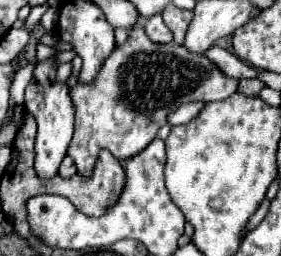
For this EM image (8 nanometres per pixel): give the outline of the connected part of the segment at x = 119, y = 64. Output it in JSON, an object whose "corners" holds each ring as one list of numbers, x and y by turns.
{"corners":[[135,24,131,30,129,30,129,40,123,44,123,46,115,46,115,50,111,52,111,56,103,62,103,68,99,72,99,76,95,78,95,82,89,86,89,84,77,84,75,88,71,88,71,102,75,106,75,134,73,134,73,140,69,144,69,156,75,160,75,166,77,166,77,174,81,174,83,178,91,178,93,176,93,170,95,170,95,162,99,158,99,150,109,150,117,160,127,160,135,154,139,154,141,150,145,150,145,146,151,144,151,140,155,138,157,130,165,124,167,120,167,114,177,110,181,104,185,102,193,102,193,100,199,100,199,102,209,102,209,100,225,100,227,96,235,94,237,92,237,86,239,86,239,80,237,78,229,78,225,76,217,64,213,64,205,54,191,54,185,46,179,46,179,44,155,44,147,38,145,30,141,24]]}

